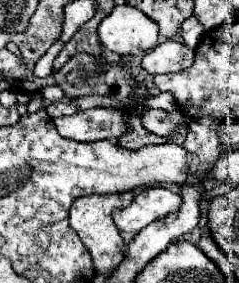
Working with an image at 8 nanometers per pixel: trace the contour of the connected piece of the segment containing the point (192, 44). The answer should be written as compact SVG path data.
M190 17L182 23L182 29L180 29L180 35L182 35L182 43L190 49L196 49L198 43L200 43L200 37L202 37L204 29L202 25L196 21L196 17Z

